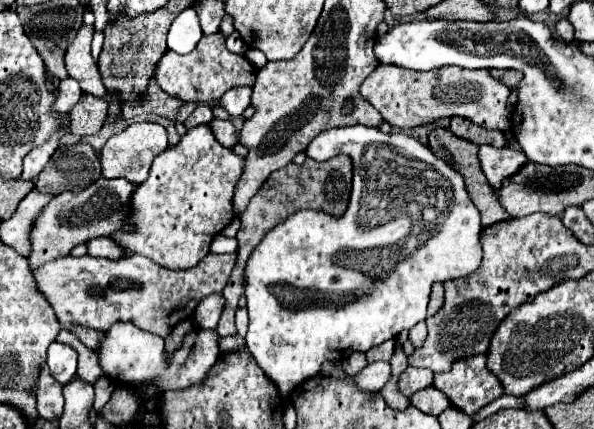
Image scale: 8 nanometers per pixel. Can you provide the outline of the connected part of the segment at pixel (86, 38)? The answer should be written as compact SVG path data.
M86 24L78 30L74 42L66 50L66 70L70 78L78 80L82 92L98 96L98 98L108 98L108 92L104 90L102 78L98 74L98 66L90 54L92 32L94 28Z

